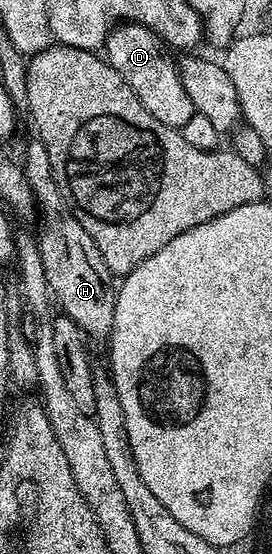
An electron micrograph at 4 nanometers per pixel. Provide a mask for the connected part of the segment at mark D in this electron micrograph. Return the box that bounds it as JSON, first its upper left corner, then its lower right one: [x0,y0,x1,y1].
[103,23,195,130]

